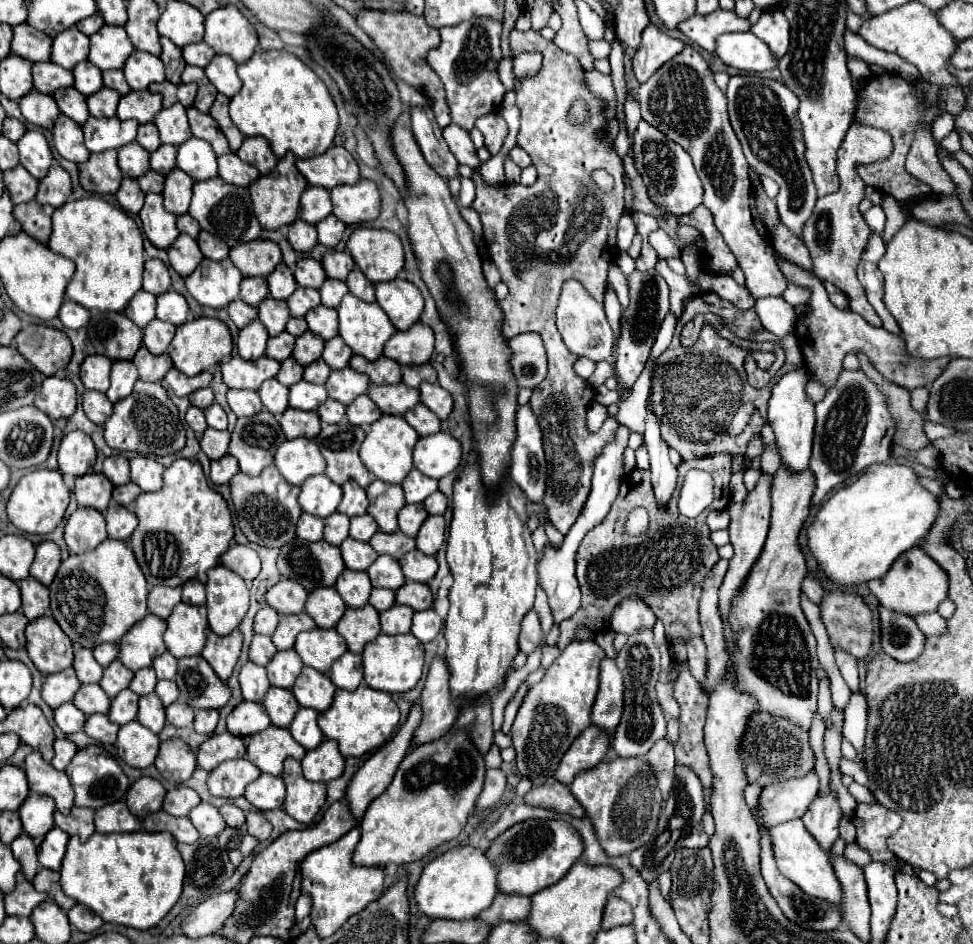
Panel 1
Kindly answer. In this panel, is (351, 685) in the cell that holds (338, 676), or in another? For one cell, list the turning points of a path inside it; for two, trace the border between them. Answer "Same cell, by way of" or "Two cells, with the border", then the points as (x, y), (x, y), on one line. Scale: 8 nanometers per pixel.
Same cell, by way of (345, 679)

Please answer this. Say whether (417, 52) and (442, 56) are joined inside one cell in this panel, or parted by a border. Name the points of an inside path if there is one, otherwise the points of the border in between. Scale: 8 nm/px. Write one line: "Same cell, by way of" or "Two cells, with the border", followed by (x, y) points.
Two cells, with the border (439, 30), (440, 45), (428, 54), (427, 61), (431, 69), (435, 71), (443, 82), (452, 122)

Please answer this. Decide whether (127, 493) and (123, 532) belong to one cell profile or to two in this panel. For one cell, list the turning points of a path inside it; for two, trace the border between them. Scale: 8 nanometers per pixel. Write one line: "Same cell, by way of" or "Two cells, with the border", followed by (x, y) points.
Two cells, with the border (112, 500), (114, 500), (114, 502), (120, 503), (122, 506), (130, 507), (131, 509), (133, 509)

